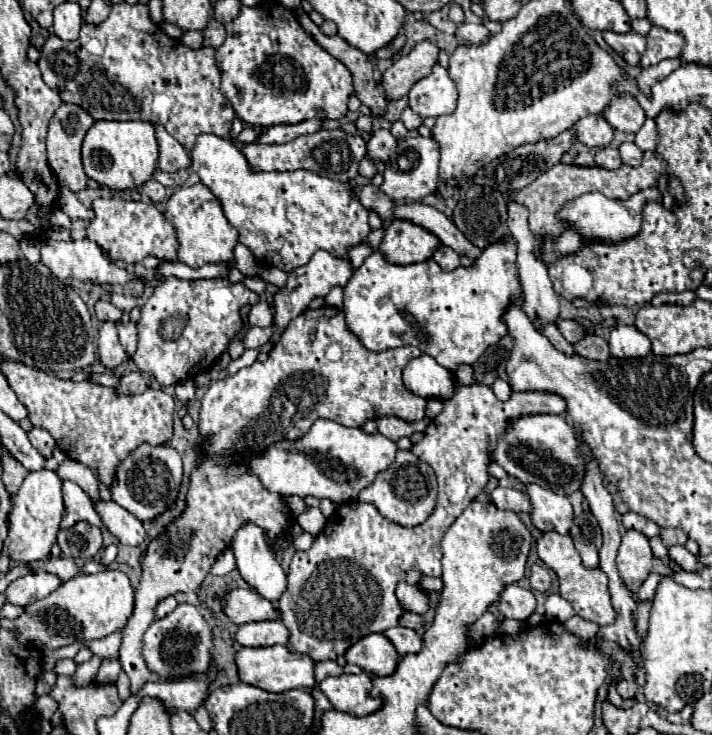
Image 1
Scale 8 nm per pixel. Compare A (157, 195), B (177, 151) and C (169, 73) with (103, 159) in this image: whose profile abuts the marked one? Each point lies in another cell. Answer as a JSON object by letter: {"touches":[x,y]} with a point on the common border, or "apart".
{"A":{"touches":[143,183]},"B":{"touches":[158,145]},"C":{"touches":[126,120]}}

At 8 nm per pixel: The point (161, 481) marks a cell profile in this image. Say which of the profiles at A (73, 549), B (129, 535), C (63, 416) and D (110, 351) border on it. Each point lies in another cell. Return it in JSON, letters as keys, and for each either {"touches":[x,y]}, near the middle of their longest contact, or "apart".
{"A":"apart","B":{"touches":[127,510]},"C":{"touches":[130,452]},"D":"apart"}

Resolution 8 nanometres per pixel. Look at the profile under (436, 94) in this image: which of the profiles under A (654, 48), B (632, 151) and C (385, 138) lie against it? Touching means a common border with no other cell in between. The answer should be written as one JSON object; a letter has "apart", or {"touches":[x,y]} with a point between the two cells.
{"A":"apart","B":"apart","C":"apart"}

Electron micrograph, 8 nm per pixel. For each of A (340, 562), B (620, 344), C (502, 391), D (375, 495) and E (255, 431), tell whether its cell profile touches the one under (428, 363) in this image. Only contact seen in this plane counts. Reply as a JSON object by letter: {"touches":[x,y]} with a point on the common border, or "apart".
{"A":{"touches":[451,395]},"B":"apart","C":"apart","D":"apart","E":{"touches":[405,385]}}

